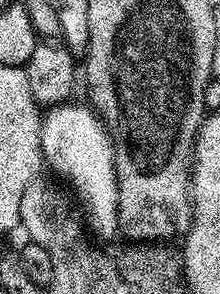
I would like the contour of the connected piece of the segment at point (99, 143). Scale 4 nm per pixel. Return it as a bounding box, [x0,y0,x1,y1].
[41,102,118,236]

